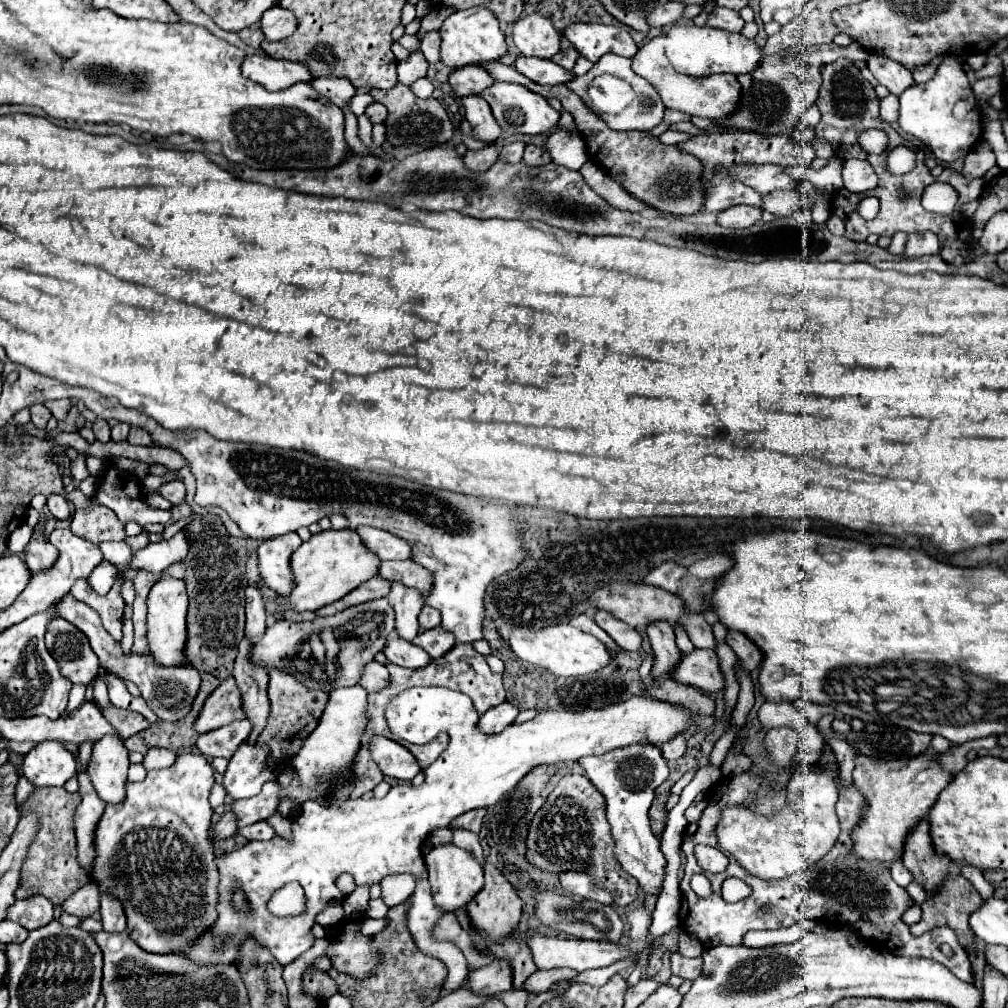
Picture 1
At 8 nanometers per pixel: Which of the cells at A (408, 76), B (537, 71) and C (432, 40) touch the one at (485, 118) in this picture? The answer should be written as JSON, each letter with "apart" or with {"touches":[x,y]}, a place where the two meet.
{"A":"apart","B":"apart","C":"apart"}

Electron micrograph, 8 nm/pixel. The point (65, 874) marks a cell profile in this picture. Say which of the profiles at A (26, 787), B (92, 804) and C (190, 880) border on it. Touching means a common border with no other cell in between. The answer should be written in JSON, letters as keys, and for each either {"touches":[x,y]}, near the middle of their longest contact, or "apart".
{"A":{"touches":[26,799]},"B":{"touches":[76,839]},"C":{"touches":[97,886]}}

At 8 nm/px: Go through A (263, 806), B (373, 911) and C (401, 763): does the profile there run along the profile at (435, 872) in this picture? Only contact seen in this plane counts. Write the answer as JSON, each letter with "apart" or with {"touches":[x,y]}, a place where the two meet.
{"A":"apart","B":"apart","C":"apart"}

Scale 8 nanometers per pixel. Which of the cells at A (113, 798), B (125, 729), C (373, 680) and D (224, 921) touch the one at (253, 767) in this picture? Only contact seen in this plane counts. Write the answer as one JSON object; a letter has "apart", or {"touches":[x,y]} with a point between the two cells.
{"A":"apart","B":"apart","C":"apart","D":"apart"}

